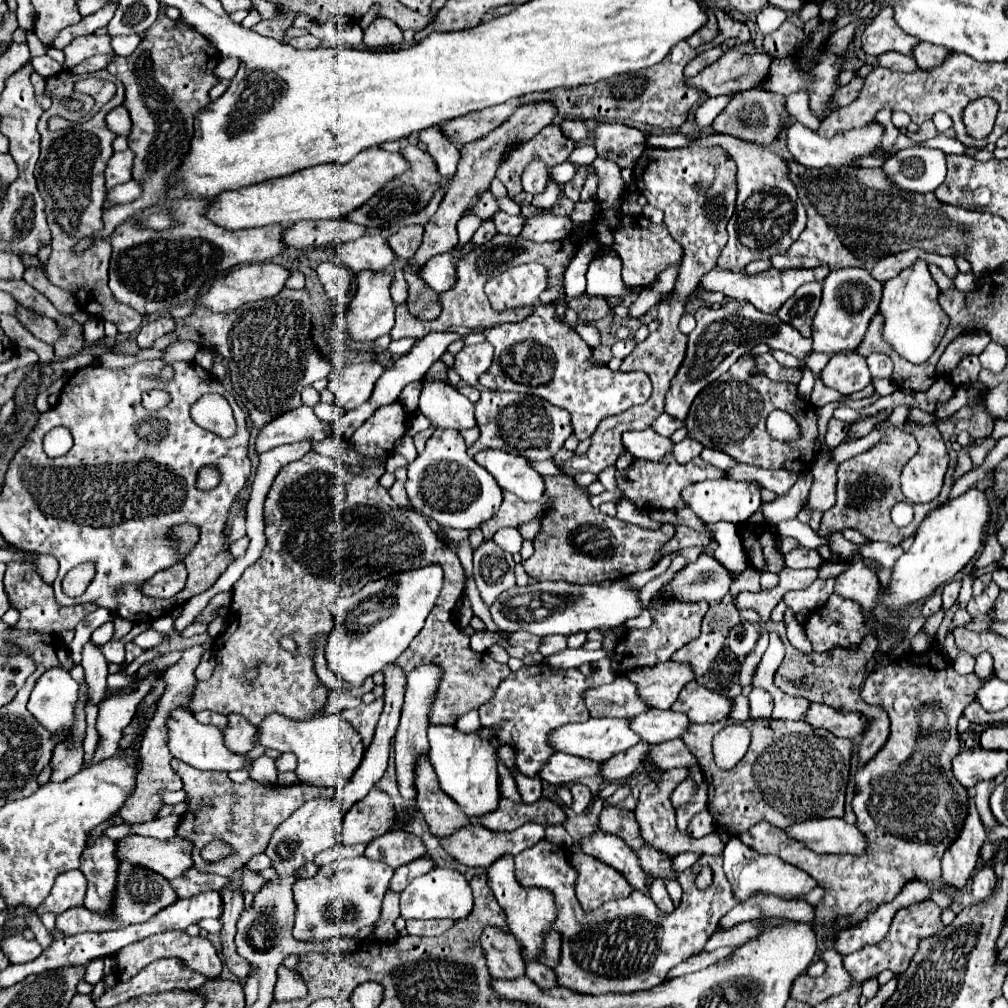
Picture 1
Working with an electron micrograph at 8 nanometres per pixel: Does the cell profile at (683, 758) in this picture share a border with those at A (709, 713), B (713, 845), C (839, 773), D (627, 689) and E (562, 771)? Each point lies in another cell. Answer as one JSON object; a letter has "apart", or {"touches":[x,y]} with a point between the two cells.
{"A":"apart","B":{"touches":[676,768]},"C":{"touches":[690,750]},"D":"apart","E":"apart"}

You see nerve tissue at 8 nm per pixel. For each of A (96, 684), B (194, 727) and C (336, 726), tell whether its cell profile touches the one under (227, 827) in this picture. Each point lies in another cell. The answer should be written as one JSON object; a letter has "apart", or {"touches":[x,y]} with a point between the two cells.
{"A":"apart","B":{"touches":[197,768]},"C":{"touches":[317,786]}}

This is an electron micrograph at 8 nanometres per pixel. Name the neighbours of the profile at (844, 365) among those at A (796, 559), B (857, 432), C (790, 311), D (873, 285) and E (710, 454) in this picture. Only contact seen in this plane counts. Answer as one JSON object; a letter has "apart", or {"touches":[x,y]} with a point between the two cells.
{"A":"apart","B":"apart","C":"apart","D":{"touches":[844,351]},"E":"apart"}

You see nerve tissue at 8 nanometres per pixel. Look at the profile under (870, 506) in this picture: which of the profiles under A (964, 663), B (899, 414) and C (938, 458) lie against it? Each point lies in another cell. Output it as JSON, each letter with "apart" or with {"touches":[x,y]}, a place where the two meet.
{"A":"apart","B":{"touches":[889,424]},"C":{"touches":[907,462]}}

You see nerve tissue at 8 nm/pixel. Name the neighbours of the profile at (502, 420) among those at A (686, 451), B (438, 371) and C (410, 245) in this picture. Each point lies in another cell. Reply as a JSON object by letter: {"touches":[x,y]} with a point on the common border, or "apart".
{"A":"apart","B":"apart","C":"apart"}

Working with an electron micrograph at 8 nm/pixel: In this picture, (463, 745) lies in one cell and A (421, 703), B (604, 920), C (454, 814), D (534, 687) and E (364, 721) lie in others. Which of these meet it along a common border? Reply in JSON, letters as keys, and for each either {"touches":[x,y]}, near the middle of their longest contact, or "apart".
{"A":{"touches":[427,738]},"B":"apart","C":{"touches":[445,791]},"D":{"touches":[494,727]},"E":"apart"}

